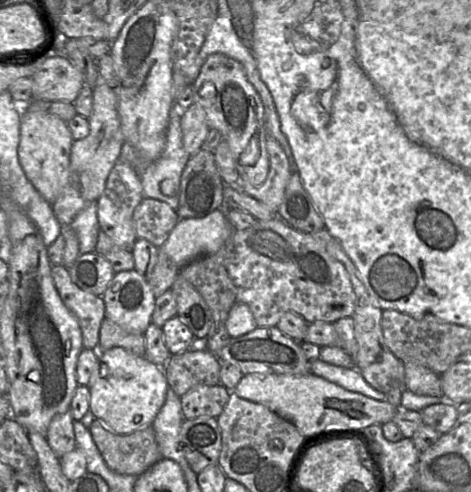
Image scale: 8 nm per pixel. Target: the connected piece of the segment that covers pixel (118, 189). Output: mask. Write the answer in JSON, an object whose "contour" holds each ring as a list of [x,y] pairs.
{"contour":[[[118,160],[111,169],[106,180],[105,188],[97,200],[97,218],[100,229],[119,247],[132,251],[138,238],[133,223],[135,208],[143,199],[141,180],[131,165]]]}

